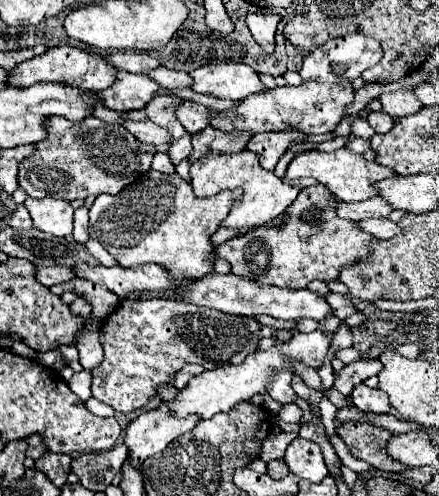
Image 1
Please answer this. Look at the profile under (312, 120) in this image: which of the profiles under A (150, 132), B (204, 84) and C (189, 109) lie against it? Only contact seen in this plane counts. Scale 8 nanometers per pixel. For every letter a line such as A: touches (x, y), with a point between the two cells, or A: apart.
A: apart
B: touches (254, 94)
C: touches (209, 118)

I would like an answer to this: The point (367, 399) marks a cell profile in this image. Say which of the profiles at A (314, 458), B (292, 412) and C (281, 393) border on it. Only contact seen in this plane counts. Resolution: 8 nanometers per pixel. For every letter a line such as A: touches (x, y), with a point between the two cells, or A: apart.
A: apart
B: apart
C: apart

